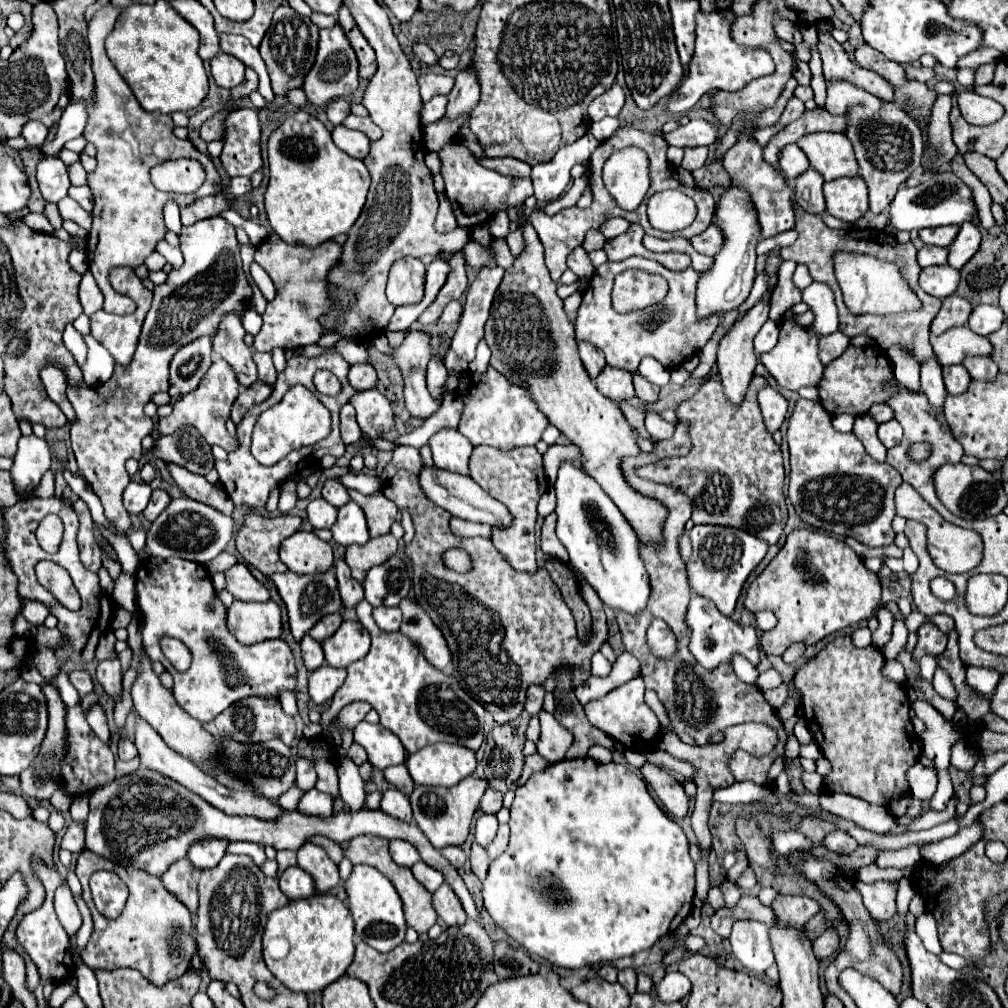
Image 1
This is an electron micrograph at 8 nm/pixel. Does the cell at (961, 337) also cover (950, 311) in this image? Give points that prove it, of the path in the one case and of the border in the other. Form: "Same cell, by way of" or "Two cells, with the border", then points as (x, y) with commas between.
Two cells, with the border (930, 335), (939, 335), (943, 332), (946, 332), (947, 330), (950, 330), (951, 328), (968, 325)

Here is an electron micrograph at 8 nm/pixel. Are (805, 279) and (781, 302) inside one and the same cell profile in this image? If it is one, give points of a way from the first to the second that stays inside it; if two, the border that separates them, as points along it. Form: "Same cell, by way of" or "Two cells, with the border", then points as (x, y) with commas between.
Two cells, with the border (798, 263), (793, 276), (793, 282), (795, 283), (795, 286), (802, 291)

